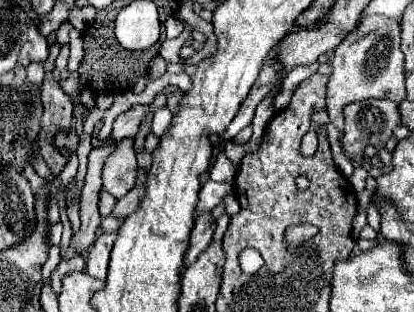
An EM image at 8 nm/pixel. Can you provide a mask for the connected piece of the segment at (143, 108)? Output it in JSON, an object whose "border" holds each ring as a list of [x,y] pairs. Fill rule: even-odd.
{"border":[[[159,95],[155,97],[155,101],[151,105],[133,105],[127,113],[121,113],[115,123],[113,123],[113,137],[115,139],[125,139],[125,137],[135,137],[137,131],[139,131],[139,125],[141,125],[141,119],[147,115],[147,113],[155,113],[157,109],[161,107],[167,107],[167,99],[165,95]]]}

